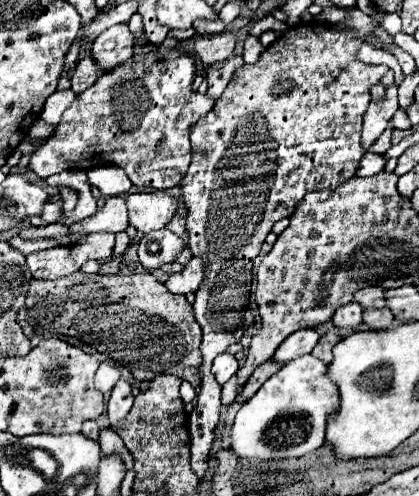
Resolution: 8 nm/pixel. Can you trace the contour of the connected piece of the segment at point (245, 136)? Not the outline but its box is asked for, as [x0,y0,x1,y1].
[180,23,388,477]

